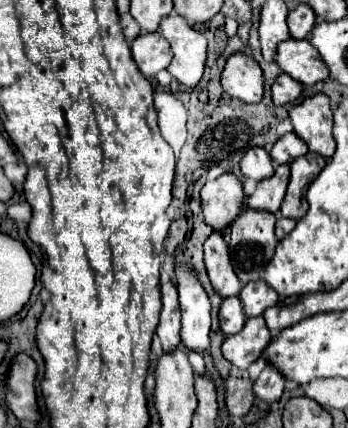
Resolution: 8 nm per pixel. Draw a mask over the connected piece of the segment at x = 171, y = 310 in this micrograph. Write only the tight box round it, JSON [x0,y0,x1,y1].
[155,283,181,353]

